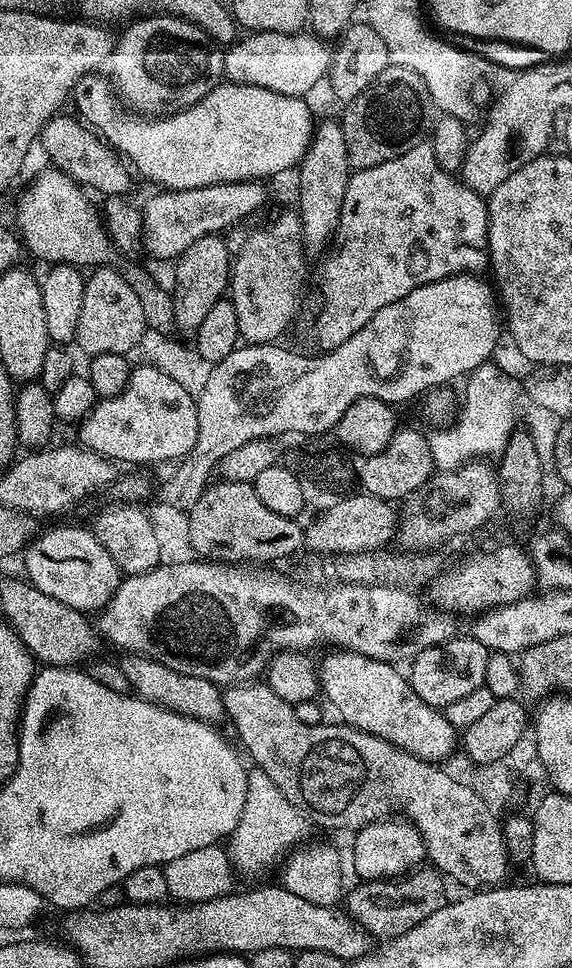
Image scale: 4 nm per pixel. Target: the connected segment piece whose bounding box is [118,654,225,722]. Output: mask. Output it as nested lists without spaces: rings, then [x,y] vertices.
[[[124,654],[119,657],[118,663],[131,691],[139,696],[141,700],[148,700],[159,708],[169,708],[183,716],[189,716],[195,720],[205,722],[223,721],[224,697],[221,689],[211,684],[206,678],[194,678],[190,674],[182,674],[178,670],[170,670],[170,666],[162,666],[162,662],[152,660],[149,656],[138,656],[135,654]]]

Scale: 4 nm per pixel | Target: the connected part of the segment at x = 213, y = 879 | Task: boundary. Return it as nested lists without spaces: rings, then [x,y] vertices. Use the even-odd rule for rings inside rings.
[[[254,768],[248,772],[246,799],[242,816],[235,830],[228,837],[228,856],[220,844],[211,844],[202,850],[192,850],[163,865],[166,874],[166,890],[173,901],[181,904],[197,904],[227,896],[232,888],[232,863],[244,874],[256,874],[262,866],[268,866],[287,855],[306,837],[308,821],[291,806],[289,800],[264,771]]]

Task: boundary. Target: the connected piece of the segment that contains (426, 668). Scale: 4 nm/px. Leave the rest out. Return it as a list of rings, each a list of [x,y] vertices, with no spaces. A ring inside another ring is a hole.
[[[453,638],[445,644],[422,650],[411,661],[410,683],[414,694],[418,694],[418,698],[422,698],[422,702],[426,702],[431,708],[442,710],[450,702],[470,694],[470,690],[484,687],[489,651],[474,639],[460,639]]]

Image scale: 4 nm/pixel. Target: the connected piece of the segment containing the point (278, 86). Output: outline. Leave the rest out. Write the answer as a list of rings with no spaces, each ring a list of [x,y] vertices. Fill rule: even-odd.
[[[301,30],[293,34],[278,32],[253,31],[248,37],[237,39],[235,44],[229,44],[223,49],[224,53],[224,75],[225,81],[233,84],[249,84],[250,86],[262,86],[266,90],[274,90],[278,94],[287,96],[307,97],[308,91],[316,83],[327,77],[328,69],[332,66],[333,49],[327,39],[321,39],[308,30]]]

